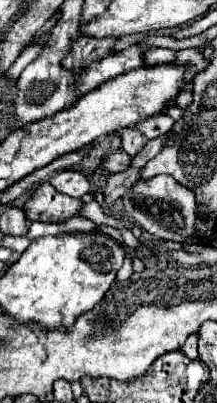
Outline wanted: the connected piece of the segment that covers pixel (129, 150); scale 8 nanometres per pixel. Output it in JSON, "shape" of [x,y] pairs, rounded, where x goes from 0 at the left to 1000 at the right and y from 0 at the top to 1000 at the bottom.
{"shape":[[[581,318],[581,323],[562,323],[553,342],[562,342],[562,372],[571,372],[590,387],[636,382],[636,377],[664,367],[664,357],[682,352],[682,342],[673,342],[654,328],[636,328],[627,318]]]}

